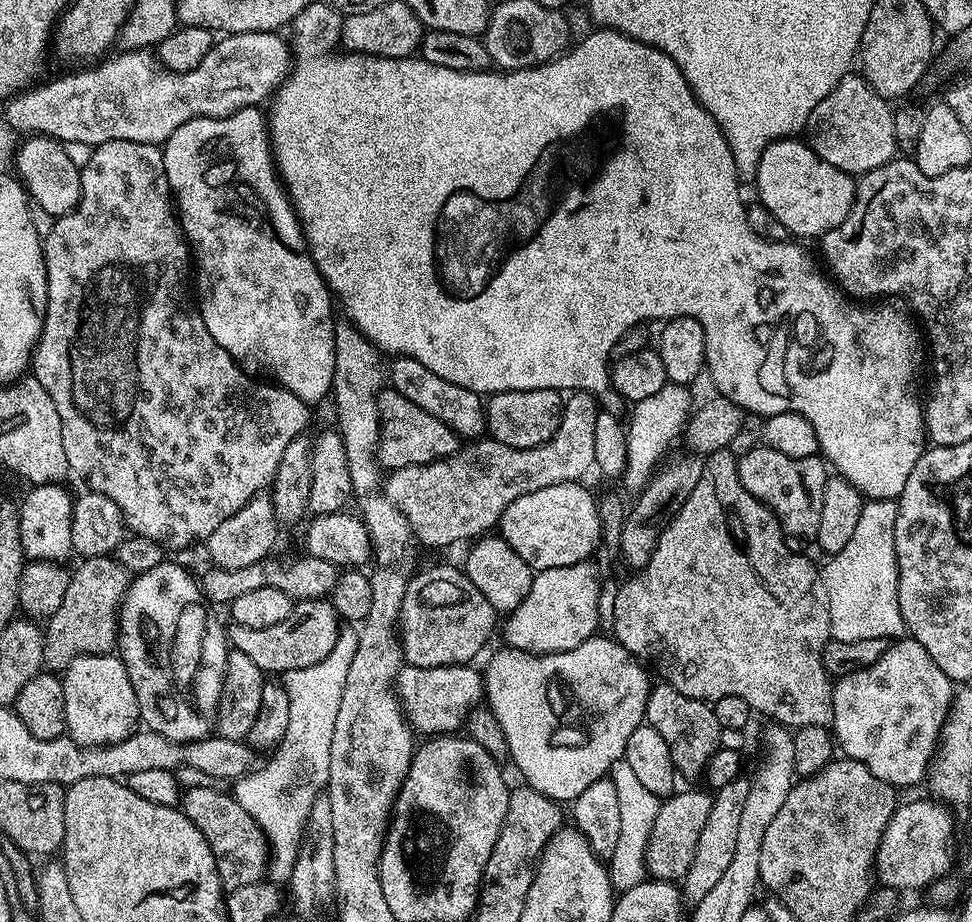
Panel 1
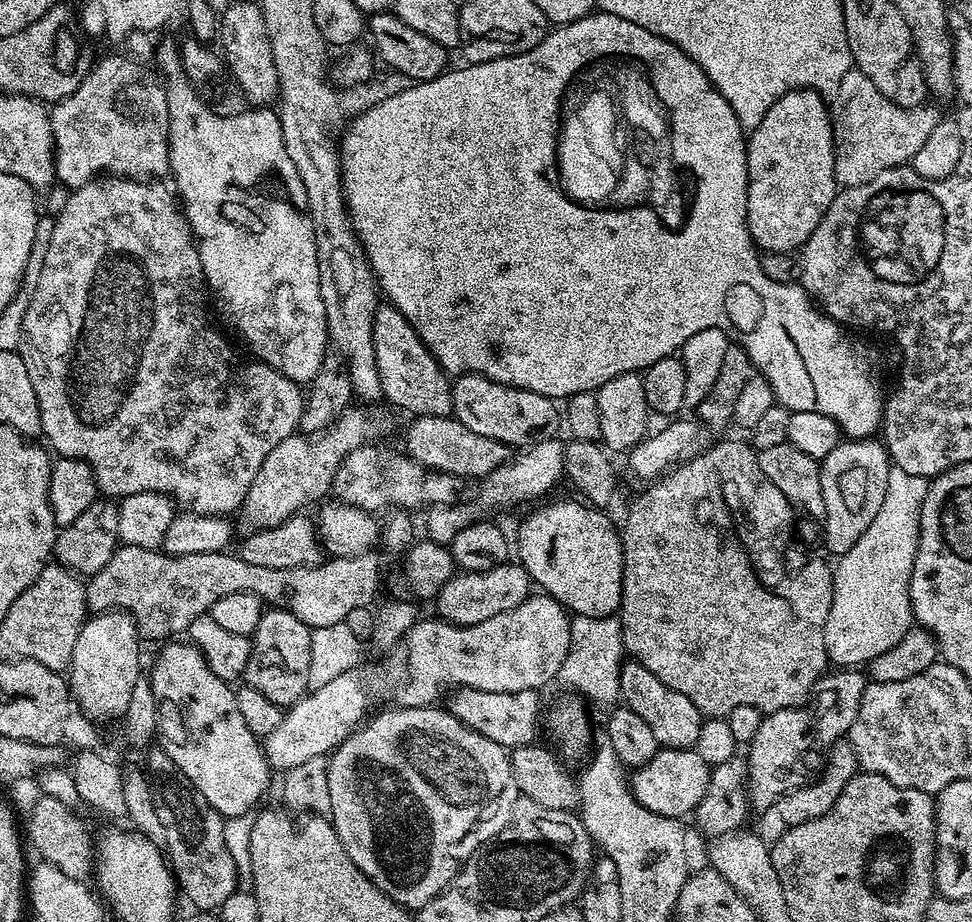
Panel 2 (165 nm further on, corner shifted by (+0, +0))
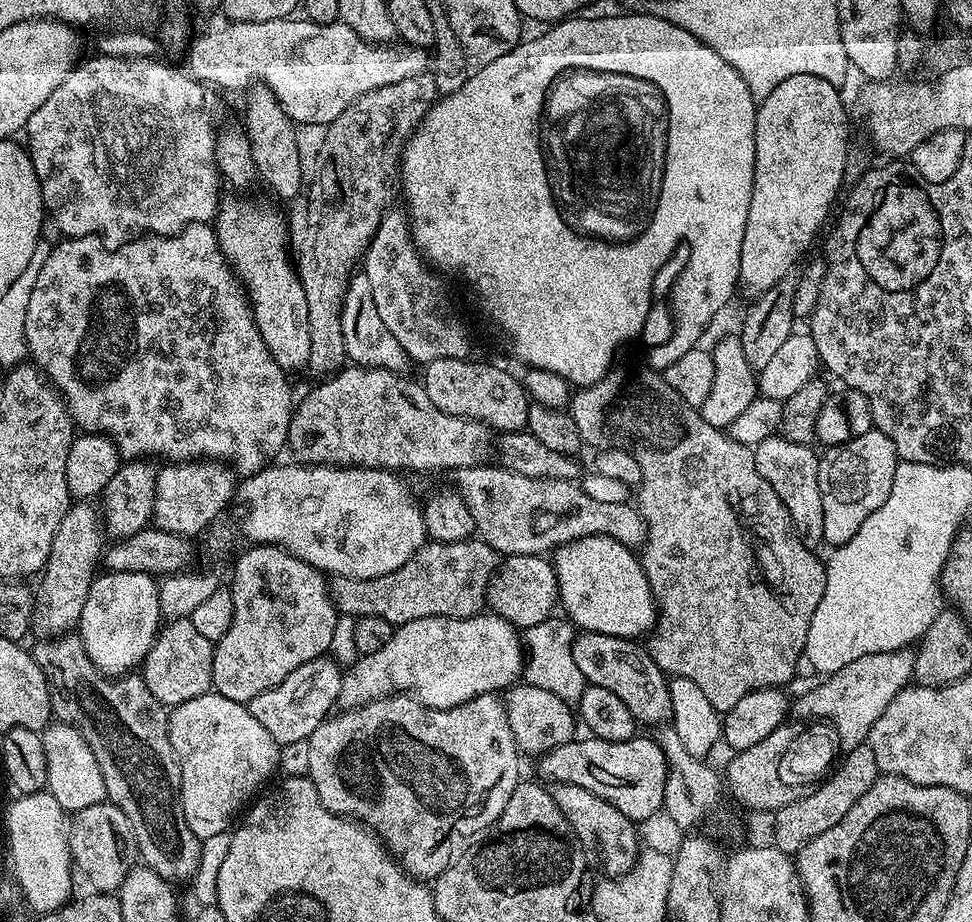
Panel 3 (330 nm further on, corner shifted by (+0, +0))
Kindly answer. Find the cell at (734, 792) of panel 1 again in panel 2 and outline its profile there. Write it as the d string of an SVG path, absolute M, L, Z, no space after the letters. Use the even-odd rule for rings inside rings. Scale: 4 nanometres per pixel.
M836 670L836 673L821 676L816 683L815 691L809 695L808 699L797 708L783 708L777 712L767 713L761 719L758 730L754 733L754 738L746 745L746 763L748 766L748 803L753 809L764 812L773 807L776 801L789 791L790 783L788 779L792 776L792 771L800 764L800 759L807 754L811 748L821 748L827 750L838 740L843 740L848 735L848 731L854 726L854 718L858 718L858 706L862 702L862 694L866 687L866 676L860 670Z

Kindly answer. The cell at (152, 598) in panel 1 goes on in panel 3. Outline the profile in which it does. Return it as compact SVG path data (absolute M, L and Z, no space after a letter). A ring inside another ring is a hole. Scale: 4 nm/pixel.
M214 690L198 698L190 698L190 702L175 705L168 714L168 733L174 746L174 754L180 760L178 795L190 830L194 830L201 842L206 838L214 838L214 834L228 832L237 817L249 807L253 797L261 791L260 784L271 778L272 771L277 771L276 740L266 734L262 722L258 722L258 718L254 718L254 714L250 714L245 705L234 702Z

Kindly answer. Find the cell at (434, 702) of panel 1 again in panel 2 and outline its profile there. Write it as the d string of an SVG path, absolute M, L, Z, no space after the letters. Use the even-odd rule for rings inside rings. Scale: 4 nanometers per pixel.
M453 688L452 696L446 703L446 711L454 714L470 730L498 742L498 746L520 748L523 744L537 743L536 731L542 728L541 693L536 690L518 690L517 692L495 692L494 690L474 690L473 688Z

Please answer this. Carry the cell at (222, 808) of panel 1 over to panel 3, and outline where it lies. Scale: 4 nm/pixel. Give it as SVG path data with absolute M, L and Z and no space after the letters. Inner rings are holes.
M65 634L40 640L32 648L32 655L48 679L53 717L61 723L74 726L90 743L94 758L98 758L102 778L106 782L108 800L118 806L118 810L122 810L126 818L130 818L136 835L139 859L166 881L191 881L200 865L202 842L186 822L184 807L180 804L176 789L180 782L180 760L174 754L174 746L168 733L169 709L162 702L158 702L154 694L150 694L143 675L125 674L109 678L102 674L86 654L79 635Z

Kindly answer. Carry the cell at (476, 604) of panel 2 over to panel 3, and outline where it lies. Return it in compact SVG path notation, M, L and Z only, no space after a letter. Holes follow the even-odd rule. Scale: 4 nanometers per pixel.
M512 555L505 557L497 567L487 588L487 607L517 629L523 630L546 622L557 611L560 591L556 569L551 559L536 555Z

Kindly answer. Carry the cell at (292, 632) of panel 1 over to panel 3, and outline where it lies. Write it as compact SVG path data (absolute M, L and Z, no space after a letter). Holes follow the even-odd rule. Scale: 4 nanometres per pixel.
M190 618L170 620L161 627L142 665L142 675L150 694L166 706L190 702L202 694L213 691L214 644L194 627Z

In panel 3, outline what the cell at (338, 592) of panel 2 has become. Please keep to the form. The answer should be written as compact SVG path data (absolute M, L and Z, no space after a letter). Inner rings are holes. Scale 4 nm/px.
M473 538L462 542L425 542L398 570L382 574L382 578L346 578L337 576L331 581L330 595L337 609L346 616L384 618L393 626L414 622L414 618L470 618L485 611L487 588L498 567L498 554L485 540Z

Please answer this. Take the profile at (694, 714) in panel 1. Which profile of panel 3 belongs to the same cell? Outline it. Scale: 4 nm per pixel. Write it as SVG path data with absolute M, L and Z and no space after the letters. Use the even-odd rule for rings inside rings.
M581 631L572 643L574 662L578 662L578 670L582 670L585 681L594 686L603 686L611 690L626 702L630 714L641 725L656 724L660 726L671 717L670 690L665 672L652 660L647 647L636 640L618 638L610 634Z

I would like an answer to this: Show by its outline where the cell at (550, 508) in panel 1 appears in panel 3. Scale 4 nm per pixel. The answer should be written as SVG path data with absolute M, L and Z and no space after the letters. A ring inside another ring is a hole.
M609 536L578 538L574 542L563 544L562 547L555 549L551 562L558 578L559 607L562 612L564 608L563 615L577 629L636 640L647 637L656 627L658 615L656 597L652 595L650 582L646 578L643 566L640 565L639 555L622 542Z

